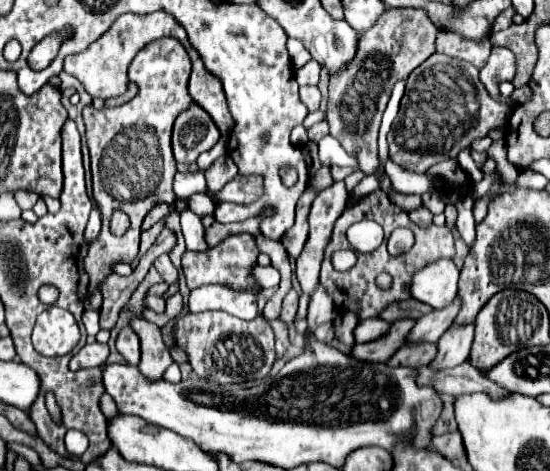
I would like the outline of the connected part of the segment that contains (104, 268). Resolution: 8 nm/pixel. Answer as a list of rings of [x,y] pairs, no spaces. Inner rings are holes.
[[[163,37],[153,43],[149,43],[145,49],[137,53],[133,63],[128,68],[128,78],[139,85],[139,93],[125,105],[113,107],[113,109],[93,109],[91,105],[83,109],[83,119],[87,125],[87,147],[91,153],[91,173],[93,173],[93,199],[101,209],[103,215],[103,229],[99,237],[91,243],[89,255],[85,259],[85,269],[89,273],[89,293],[85,297],[85,309],[99,309],[101,307],[101,293],[97,291],[97,285],[111,275],[111,263],[123,261],[131,263],[137,257],[139,251],[139,233],[141,233],[141,223],[145,215],[157,205],[157,203],[167,203],[171,205],[177,197],[173,195],[173,175],[177,173],[175,169],[175,159],[171,151],[171,129],[177,119],[177,115],[185,109],[191,107],[191,97],[187,93],[187,79],[191,71],[191,61],[187,51],[181,47],[181,43],[173,37]],[[113,211],[123,211],[129,215],[129,229],[125,235],[115,237],[109,231],[109,223],[113,217]]]

